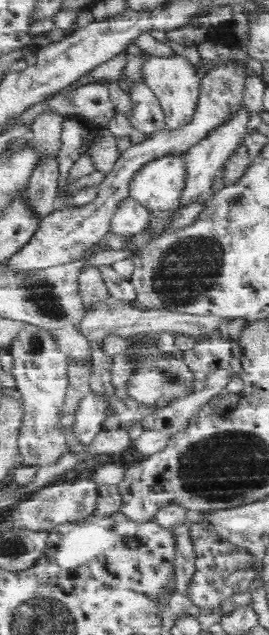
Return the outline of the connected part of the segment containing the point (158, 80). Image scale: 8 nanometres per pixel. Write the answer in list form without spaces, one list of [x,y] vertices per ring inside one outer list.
[[[174,55],[174,58],[148,58],[143,67],[142,77],[145,84],[155,93],[162,106],[165,120],[165,129],[174,131],[184,128],[193,120],[199,104],[201,91],[201,74],[186,58]]]

